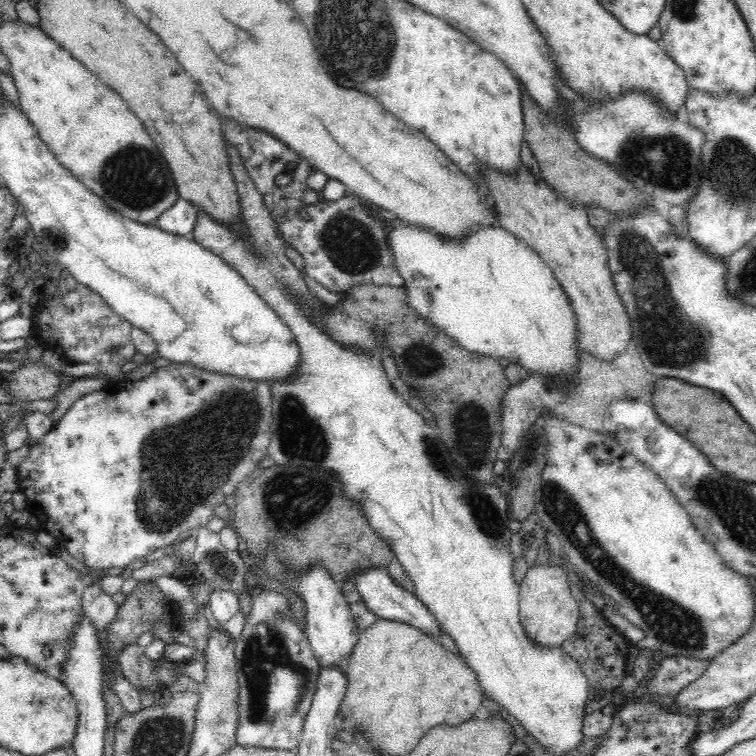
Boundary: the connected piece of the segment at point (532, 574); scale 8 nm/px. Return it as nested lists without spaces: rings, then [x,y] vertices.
[[[551,562],[528,568],[519,585],[519,619],[525,635],[542,648],[558,648],[576,634],[579,603],[572,596],[566,571]]]

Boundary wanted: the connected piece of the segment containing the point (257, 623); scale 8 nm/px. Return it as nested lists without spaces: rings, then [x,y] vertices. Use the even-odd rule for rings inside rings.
[[[256,590],[252,595],[252,610],[246,618],[241,638],[235,644],[235,667],[239,685],[239,721],[235,739],[240,746],[287,752],[293,752],[299,746],[298,738],[316,694],[316,680],[321,668],[304,633],[304,626],[290,620],[288,607],[288,599],[283,594],[274,590]]]

